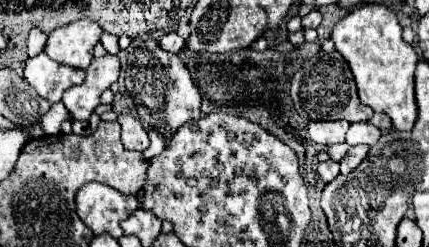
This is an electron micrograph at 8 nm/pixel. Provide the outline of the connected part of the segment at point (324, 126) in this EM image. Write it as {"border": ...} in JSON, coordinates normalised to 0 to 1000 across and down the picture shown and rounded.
{"border":[[[725,490],[720,555],[744,587],[781,587],[804,571],[809,522],[814,522],[809,490]]]}

